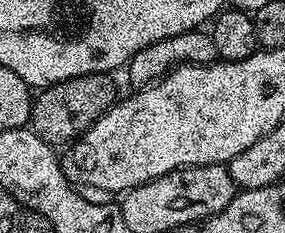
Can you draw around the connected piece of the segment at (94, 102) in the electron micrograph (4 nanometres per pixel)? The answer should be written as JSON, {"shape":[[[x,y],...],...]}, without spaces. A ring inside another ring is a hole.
{"shape":[[[90,73],[38,90],[31,103],[31,132],[52,147],[74,142],[75,138],[93,127],[93,123],[97,123],[97,119],[101,119],[101,115],[105,115],[115,104],[117,94],[113,78],[111,73]]]}

